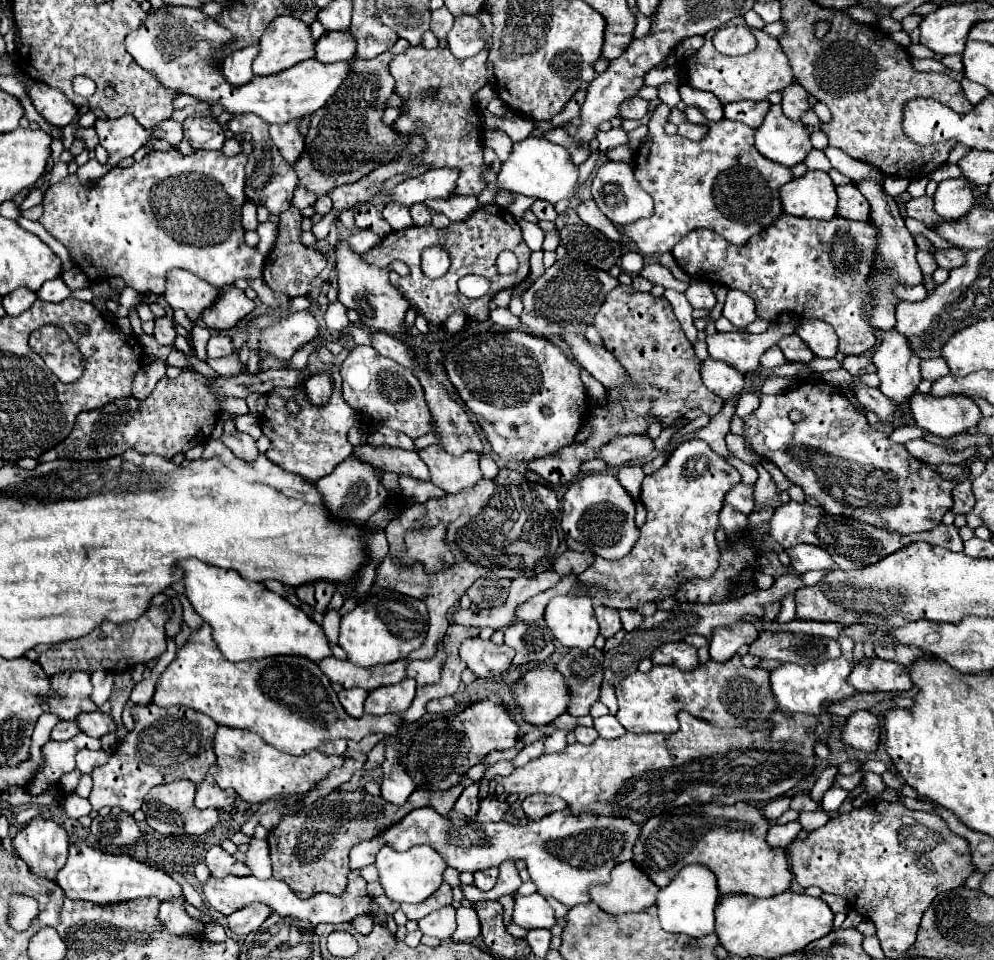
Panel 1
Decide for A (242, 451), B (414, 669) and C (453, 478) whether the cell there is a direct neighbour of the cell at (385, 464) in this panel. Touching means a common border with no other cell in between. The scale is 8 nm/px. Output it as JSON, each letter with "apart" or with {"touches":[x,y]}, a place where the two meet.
{"A":"apart","B":"apart","C":{"touches":[426,465]}}

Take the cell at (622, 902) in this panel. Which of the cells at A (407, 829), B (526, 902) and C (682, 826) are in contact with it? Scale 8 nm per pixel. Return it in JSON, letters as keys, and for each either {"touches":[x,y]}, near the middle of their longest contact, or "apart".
{"A":{"touches":[609,876]},"B":"apart","C":{"touches":[646,874]}}

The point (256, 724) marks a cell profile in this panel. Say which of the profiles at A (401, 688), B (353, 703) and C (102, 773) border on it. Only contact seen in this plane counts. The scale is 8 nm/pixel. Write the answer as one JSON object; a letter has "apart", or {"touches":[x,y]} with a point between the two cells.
{"A":{"touches":[382,715]},"B":{"touches":[346,710]},"C":{"touches":[189,708]}}

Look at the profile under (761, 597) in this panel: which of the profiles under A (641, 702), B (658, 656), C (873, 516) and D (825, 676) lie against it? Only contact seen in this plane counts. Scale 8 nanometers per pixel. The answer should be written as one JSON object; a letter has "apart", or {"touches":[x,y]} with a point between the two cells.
{"A":{"touches":[626,677]},"B":{"touches":[662,644]},"C":"apart","D":"apart"}

